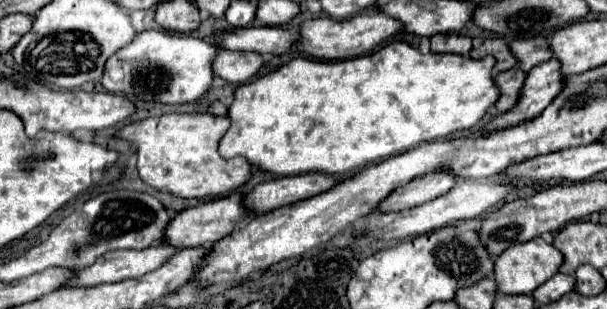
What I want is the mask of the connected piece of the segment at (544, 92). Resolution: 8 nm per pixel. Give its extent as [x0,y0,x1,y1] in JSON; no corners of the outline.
[486,57,566,129]

